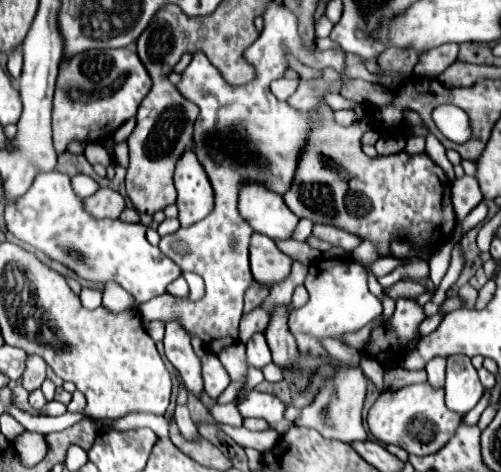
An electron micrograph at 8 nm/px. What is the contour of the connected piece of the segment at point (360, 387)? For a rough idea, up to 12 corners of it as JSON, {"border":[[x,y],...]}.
{"border":[[340,368],[296,426],[340,442],[366,440],[360,368]]}

